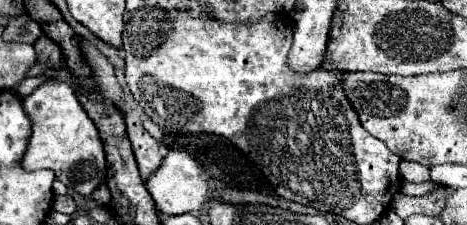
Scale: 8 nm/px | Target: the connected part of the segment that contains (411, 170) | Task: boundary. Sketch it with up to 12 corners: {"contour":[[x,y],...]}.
{"contour":[[400,162],[406,182],[426,182],[430,170],[418,162]]}

